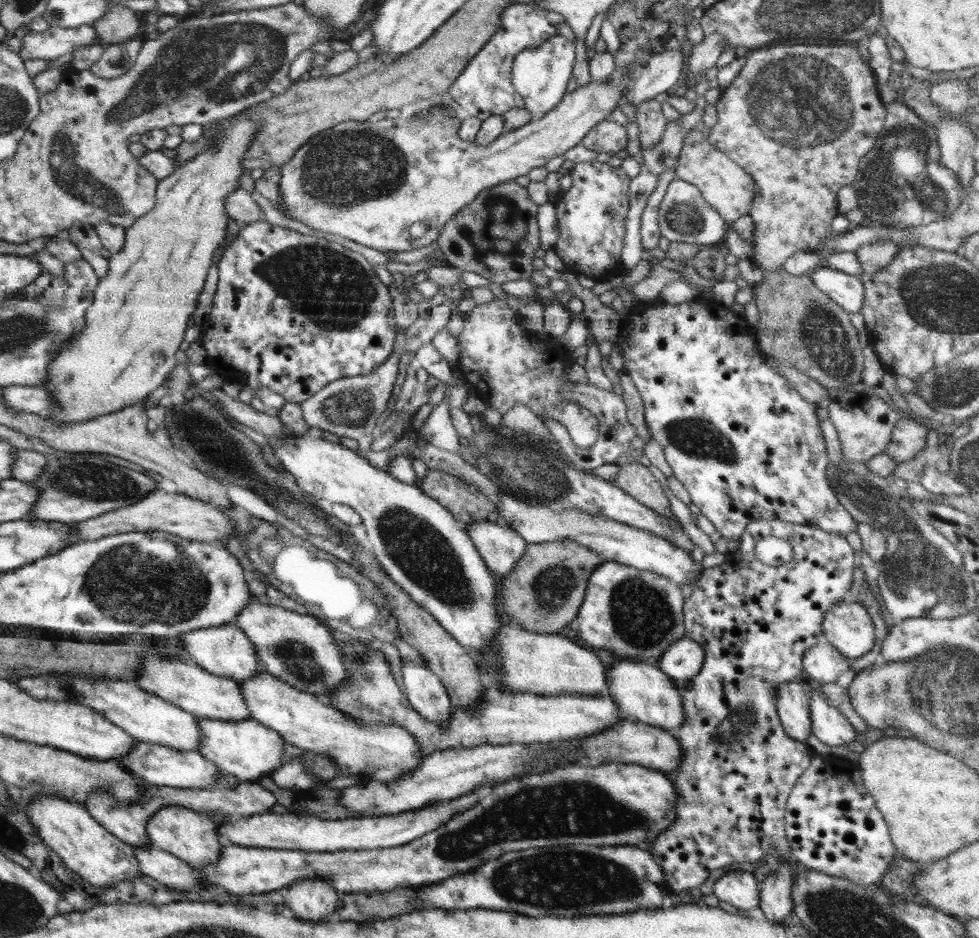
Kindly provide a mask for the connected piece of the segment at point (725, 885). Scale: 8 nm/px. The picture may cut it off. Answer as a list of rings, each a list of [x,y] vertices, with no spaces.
[[[733,872],[724,874],[713,885],[713,894],[719,900],[728,902],[736,908],[748,911],[750,908],[758,908],[760,882],[750,872]]]

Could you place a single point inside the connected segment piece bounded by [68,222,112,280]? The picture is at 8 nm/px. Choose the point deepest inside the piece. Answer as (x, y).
(83, 236)

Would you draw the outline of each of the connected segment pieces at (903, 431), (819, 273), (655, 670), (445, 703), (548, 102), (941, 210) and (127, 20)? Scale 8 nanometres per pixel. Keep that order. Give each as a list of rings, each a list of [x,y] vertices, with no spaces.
[[[900,419],[893,427],[890,444],[884,453],[896,462],[906,462],[926,448],[927,427],[919,421]]]
[[[824,265],[819,266],[811,273],[812,283],[816,289],[827,294],[849,313],[860,313],[865,297],[861,276],[851,276]]]
[[[621,659],[607,668],[607,674],[607,694],[618,705],[624,719],[634,717],[636,721],[671,731],[677,730],[678,726],[686,722],[682,696],[674,680],[667,677],[656,664]]]
[[[406,656],[401,660],[402,689],[412,706],[424,720],[434,724],[448,724],[452,718],[453,705],[438,676],[419,656]]]
[[[560,34],[540,46],[521,50],[514,59],[511,80],[516,92],[523,98],[532,121],[550,112],[563,98],[568,80],[573,77],[575,42]]]
[[[900,99],[886,103],[885,107],[887,113],[884,128],[880,131],[872,150],[860,161],[856,180],[850,184],[858,192],[858,207],[864,208],[862,212],[865,218],[862,225],[874,228],[885,226],[894,234],[899,234],[902,230],[928,226],[938,220],[950,218],[962,203],[961,184],[957,174],[941,163],[941,152],[934,126],[926,124]]]
[[[110,4],[104,11],[104,16],[93,22],[98,42],[103,45],[120,44],[132,40],[140,30],[140,20],[136,18],[136,12],[128,8]]]

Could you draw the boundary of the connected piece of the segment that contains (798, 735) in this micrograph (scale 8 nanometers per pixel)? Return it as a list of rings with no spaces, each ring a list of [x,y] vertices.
[[[800,681],[776,688],[776,711],[784,732],[800,744],[806,744],[812,732],[809,697]]]

